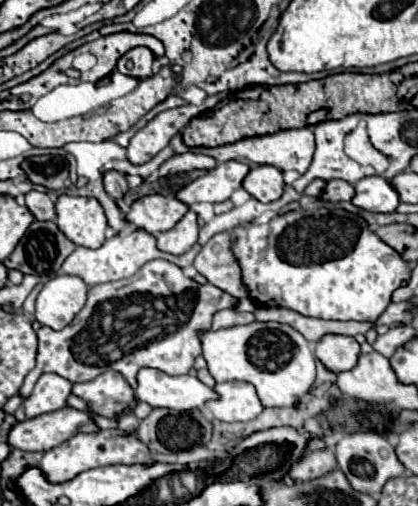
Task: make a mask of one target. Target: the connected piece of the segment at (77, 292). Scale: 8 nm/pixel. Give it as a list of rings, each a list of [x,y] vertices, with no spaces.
[[[61,275],[45,283],[37,295],[35,319],[51,329],[63,329],[83,309],[87,285],[75,275]]]

